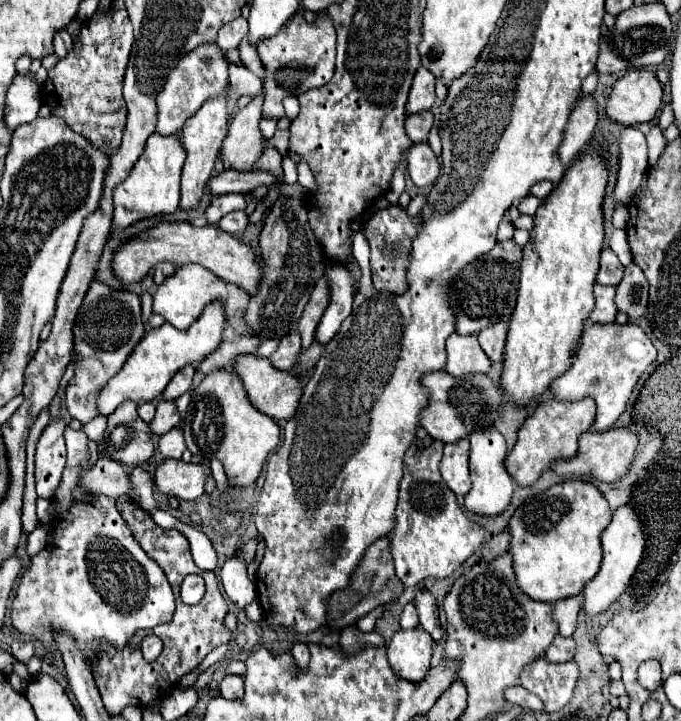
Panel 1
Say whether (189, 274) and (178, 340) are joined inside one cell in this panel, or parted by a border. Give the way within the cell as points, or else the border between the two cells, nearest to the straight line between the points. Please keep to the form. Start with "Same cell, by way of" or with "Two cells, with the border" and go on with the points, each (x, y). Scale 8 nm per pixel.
Two cells, with the border (166, 322), (176, 327), (176, 329), (184, 330), (200, 318), (200, 315), (202, 315), (204, 309), (210, 303), (219, 301), (224, 305)

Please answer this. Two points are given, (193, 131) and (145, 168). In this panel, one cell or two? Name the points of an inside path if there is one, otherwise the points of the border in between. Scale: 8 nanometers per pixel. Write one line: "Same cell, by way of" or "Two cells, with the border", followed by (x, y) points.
Two cells, with the border (178, 135), (181, 143), (181, 148), (184, 148), (185, 151), (185, 163), (183, 166), (183, 173), (181, 174), (181, 193), (179, 210)

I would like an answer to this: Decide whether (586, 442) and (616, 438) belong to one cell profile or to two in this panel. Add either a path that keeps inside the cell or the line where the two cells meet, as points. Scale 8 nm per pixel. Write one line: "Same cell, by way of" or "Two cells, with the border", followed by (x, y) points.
Same cell, by way of (601, 441)

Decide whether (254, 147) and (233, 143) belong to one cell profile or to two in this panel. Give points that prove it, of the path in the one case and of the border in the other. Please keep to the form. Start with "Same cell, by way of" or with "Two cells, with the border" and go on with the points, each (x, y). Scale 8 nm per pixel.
Same cell, by way of (243, 146)

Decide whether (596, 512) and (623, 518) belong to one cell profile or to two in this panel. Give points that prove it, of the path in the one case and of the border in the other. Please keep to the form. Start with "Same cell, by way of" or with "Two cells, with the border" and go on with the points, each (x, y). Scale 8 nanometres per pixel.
Two cells, with the border (583, 591), (584, 587), (600, 570), (603, 559), (601, 536), (612, 520), (613, 513)

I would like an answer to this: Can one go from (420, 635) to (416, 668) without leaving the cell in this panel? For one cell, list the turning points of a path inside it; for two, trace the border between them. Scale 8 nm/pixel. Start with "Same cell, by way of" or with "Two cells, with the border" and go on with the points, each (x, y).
Same cell, by way of (414, 637), (415, 659)

